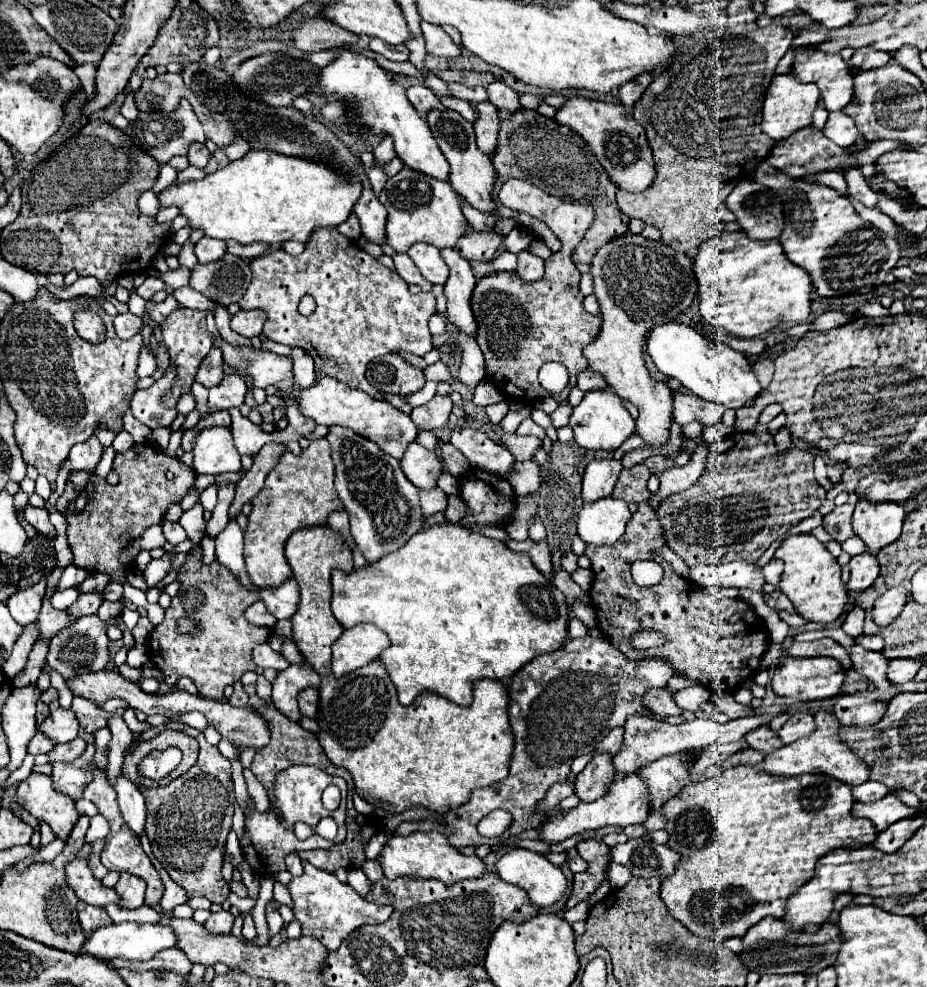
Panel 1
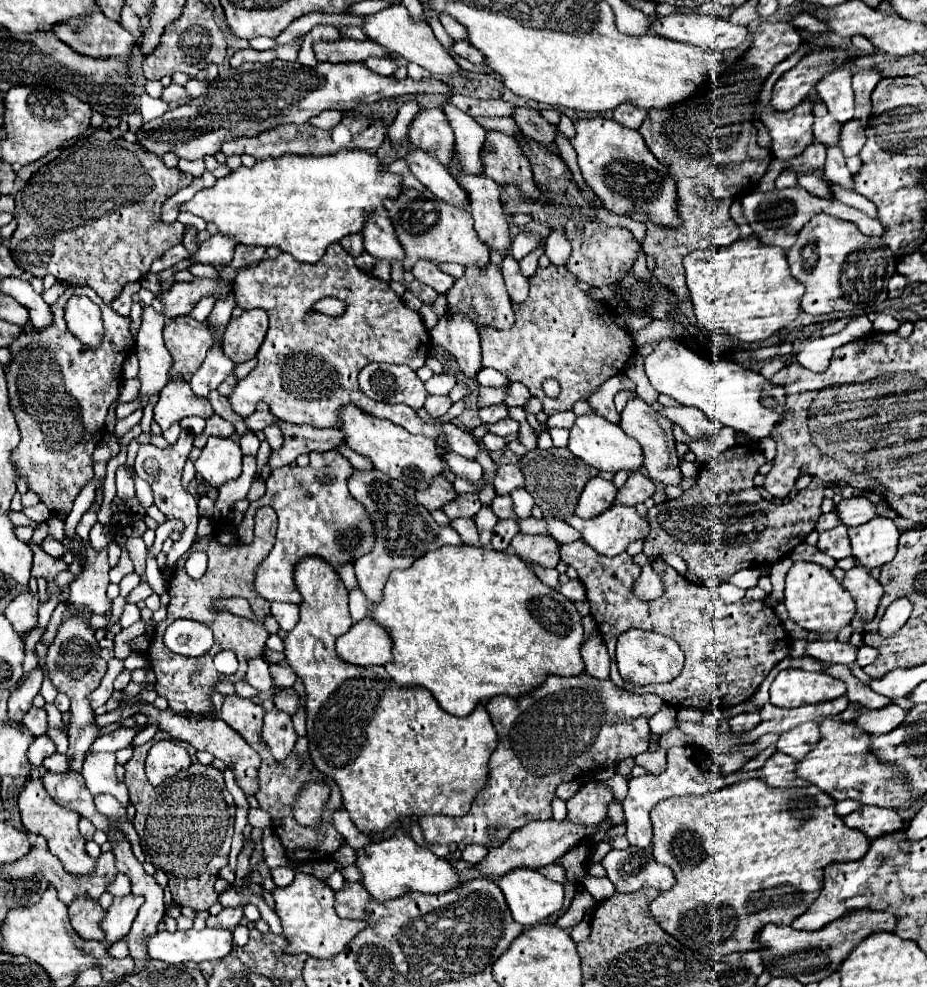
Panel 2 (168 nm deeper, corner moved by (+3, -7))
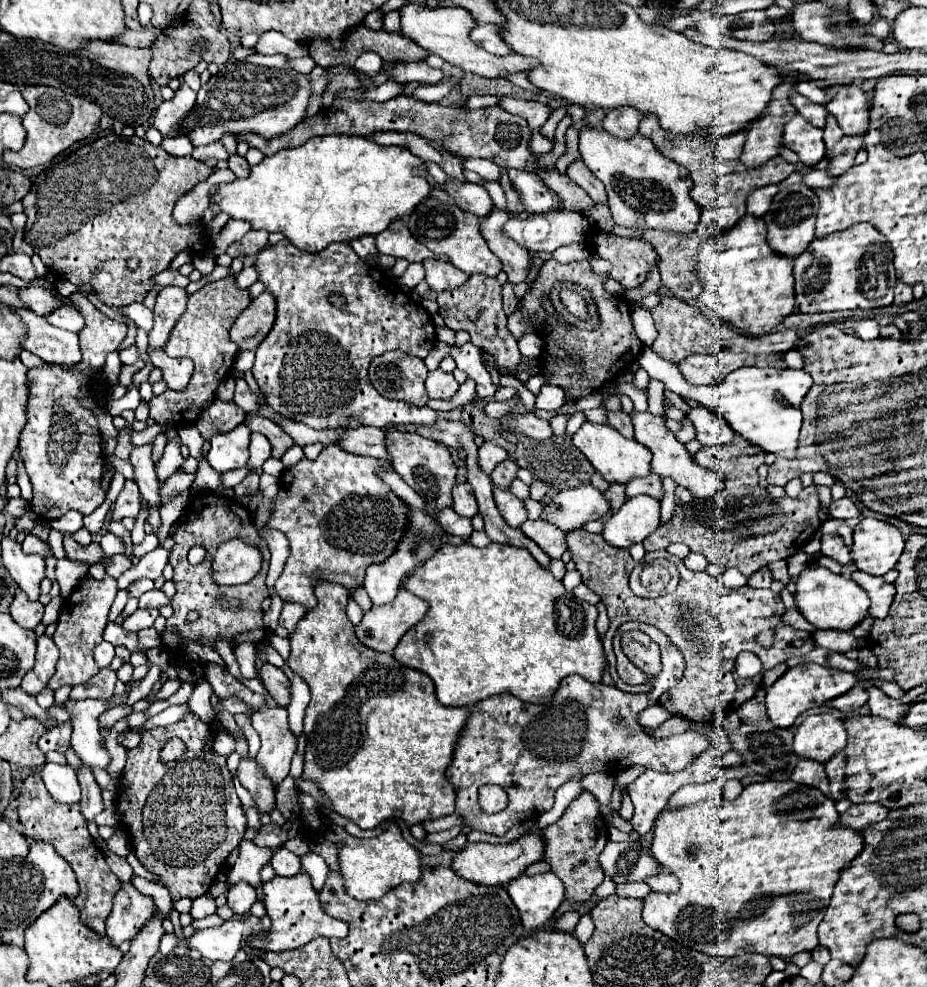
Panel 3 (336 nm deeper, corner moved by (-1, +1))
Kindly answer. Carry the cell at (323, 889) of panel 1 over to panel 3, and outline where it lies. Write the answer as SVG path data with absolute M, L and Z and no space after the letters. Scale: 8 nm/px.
M300 871L294 877L274 877L272 881L266 881L262 885L262 903L266 907L268 917L272 919L272 927L266 937L258 937L254 941L254 949L264 951L286 951L296 949L300 945L306 945L308 941L316 937L346 937L348 925L344 921L338 921L324 913L320 903L320 893L312 887L312 879L306 871Z

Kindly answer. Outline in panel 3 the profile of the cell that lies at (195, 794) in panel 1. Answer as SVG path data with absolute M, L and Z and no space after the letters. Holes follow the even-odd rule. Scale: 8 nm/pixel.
M188 715L186 719L168 727L154 727L142 733L142 741L138 747L128 749L128 761L120 775L120 783L124 787L120 789L118 801L116 801L120 823L132 833L134 855L142 861L142 865L148 871L160 875L160 881L168 887L174 901L182 897L196 899L208 893L222 863L226 861L230 851L238 847L246 831L246 817L244 817L240 799L234 791L232 775L226 769L226 757L220 757L216 753L208 753L208 755L202 753L202 745L210 735L212 735L210 727L204 721L200 721L196 715ZM172 737L182 737L188 751L180 761L164 765L160 763L158 753L162 745Z

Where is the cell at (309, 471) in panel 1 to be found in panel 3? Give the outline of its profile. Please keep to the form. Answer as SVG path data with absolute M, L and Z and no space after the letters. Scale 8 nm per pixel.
M328 445L318 459L310 461L304 457L282 473L278 483L286 485L286 489L278 489L264 525L280 529L290 541L290 557L276 581L282 601L302 603L312 609L316 605L314 585L318 579L352 589L362 585L368 565L382 563L394 553L406 527L406 505L376 475L380 467L390 469L390 463Z

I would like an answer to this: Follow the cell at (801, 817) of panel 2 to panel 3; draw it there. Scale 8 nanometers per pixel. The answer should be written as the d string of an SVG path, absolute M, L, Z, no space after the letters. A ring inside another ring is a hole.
M764 779L746 785L734 801L718 797L698 801L682 809L666 809L656 817L650 851L670 873L678 877L680 891L672 895L644 897L642 919L674 941L718 957L736 957L742 953L792 957L800 951L812 951L818 945L816 925L796 925L794 921L784 921L784 917L790 917L792 911L786 909L786 901L782 899L774 899L770 905L754 905L754 899L810 891L818 899L828 901L840 871L862 851L862 847L862 835L856 829L840 825L840 813L830 797L816 787L798 785L794 781ZM748 901L752 903L750 909L746 907Z

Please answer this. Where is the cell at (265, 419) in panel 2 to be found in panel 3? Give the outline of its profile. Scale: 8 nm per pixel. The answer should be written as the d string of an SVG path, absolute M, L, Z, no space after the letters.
M274 417L274 423L280 425L292 439L294 443L298 443L300 447L308 445L308 443L322 443L322 445L330 445L334 439L340 437L340 431L342 429L328 429L328 431L314 431L302 423L296 423L296 421L290 421L290 419L284 419L284 417Z

